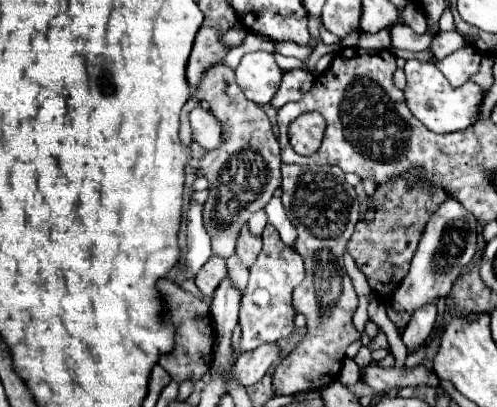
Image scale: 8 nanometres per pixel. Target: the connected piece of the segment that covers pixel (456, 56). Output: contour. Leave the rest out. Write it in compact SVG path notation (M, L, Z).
M469 45L469 47L463 47L463 49L451 53L449 57L441 59L437 63L437 67L453 87L459 87L459 85L467 83L471 79L471 75L475 75L479 71L479 63L481 63L479 51L475 51L475 47Z

